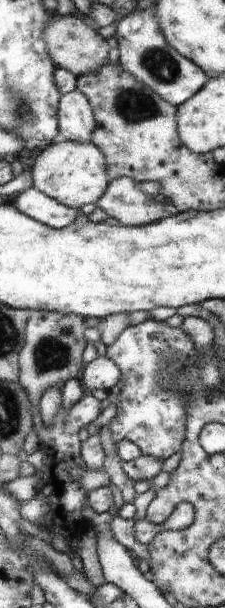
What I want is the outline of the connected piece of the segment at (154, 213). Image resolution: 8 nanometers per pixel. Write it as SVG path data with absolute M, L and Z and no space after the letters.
M121 177L109 183L108 190L106 190L105 195L96 204L96 207L102 208L108 217L115 218L120 222L120 225L144 227L151 223L158 223L162 218L166 218L166 213L164 212L166 200L158 204L152 202L153 196L142 192L140 181L130 177Z

